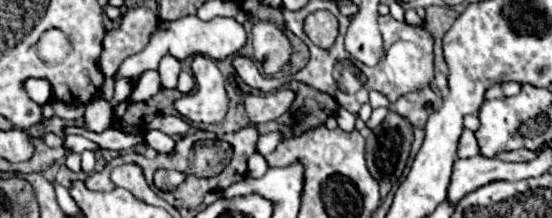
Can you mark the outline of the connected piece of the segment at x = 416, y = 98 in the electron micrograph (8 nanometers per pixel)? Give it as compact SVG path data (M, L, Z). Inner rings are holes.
M422 88L418 92L412 92L412 94L402 96L394 104L390 104L390 110L394 110L400 116L408 118L412 122L412 126L424 128L428 116L434 110L438 110L440 104L442 104L442 98L436 96L432 88Z

